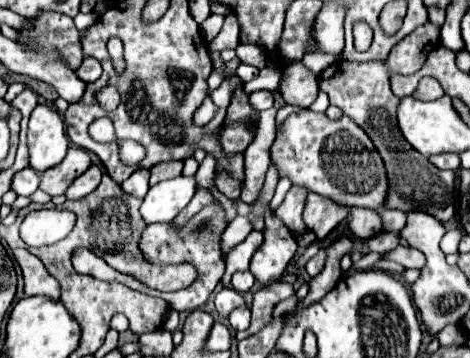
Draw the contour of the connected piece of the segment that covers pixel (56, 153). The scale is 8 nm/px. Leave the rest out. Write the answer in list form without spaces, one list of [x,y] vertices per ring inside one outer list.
[[[38,104],[28,126],[28,166],[44,172],[60,164],[68,150],[62,116],[48,104]]]

